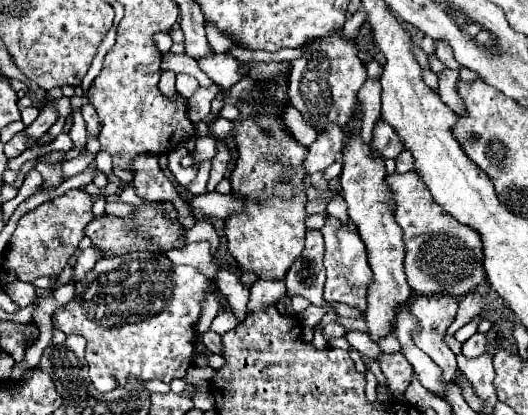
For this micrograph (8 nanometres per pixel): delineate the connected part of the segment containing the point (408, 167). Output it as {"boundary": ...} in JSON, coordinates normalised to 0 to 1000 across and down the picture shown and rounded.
{"boundary":[[[765,364],[750,378],[750,412],[754,417],[769,417],[769,412],[784,412],[784,383],[777,364]]]}

